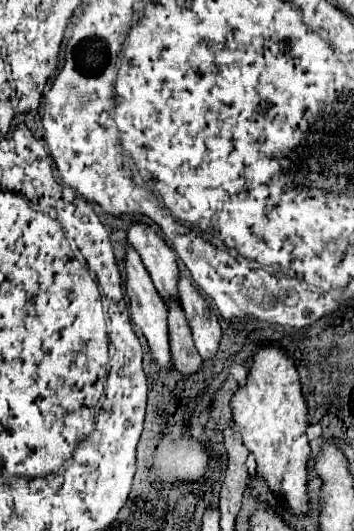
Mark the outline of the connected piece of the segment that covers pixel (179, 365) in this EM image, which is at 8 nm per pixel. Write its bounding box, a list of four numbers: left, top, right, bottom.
[168,302,202,376]

